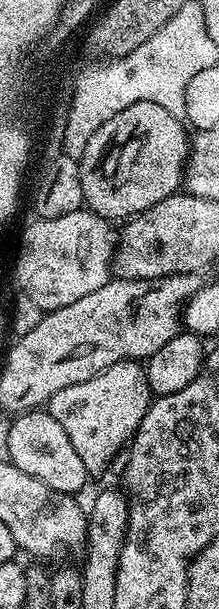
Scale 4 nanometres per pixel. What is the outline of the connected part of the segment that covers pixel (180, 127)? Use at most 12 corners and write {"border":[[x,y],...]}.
{"border":[[143,101],[90,135],[84,205],[131,219],[181,188],[190,133]]}

